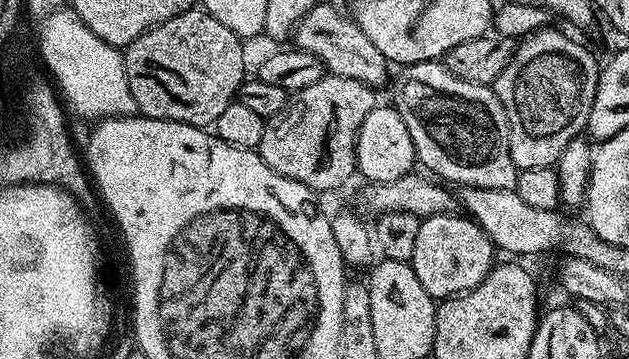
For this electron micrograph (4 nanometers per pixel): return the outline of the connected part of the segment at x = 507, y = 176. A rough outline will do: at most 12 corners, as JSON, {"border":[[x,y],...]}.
{"border":[[442,61],[402,67],[395,111],[418,165],[456,187],[513,190],[491,86]]}

